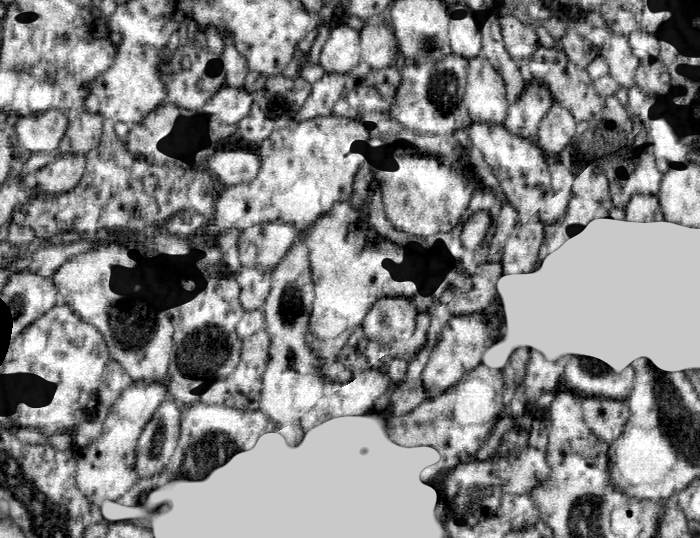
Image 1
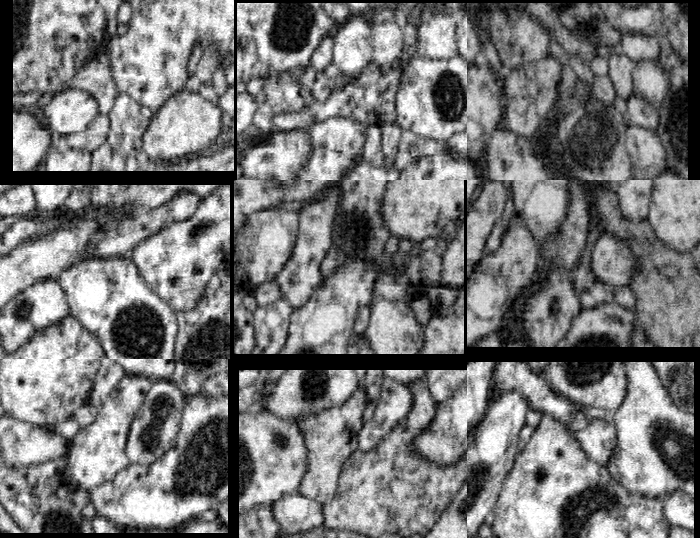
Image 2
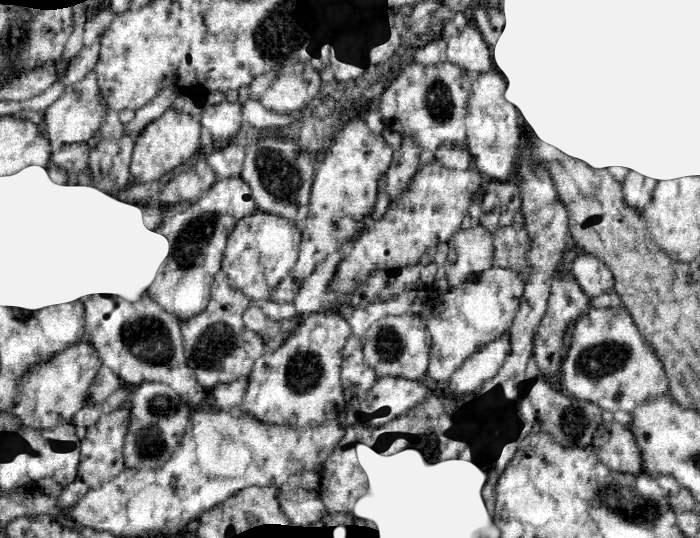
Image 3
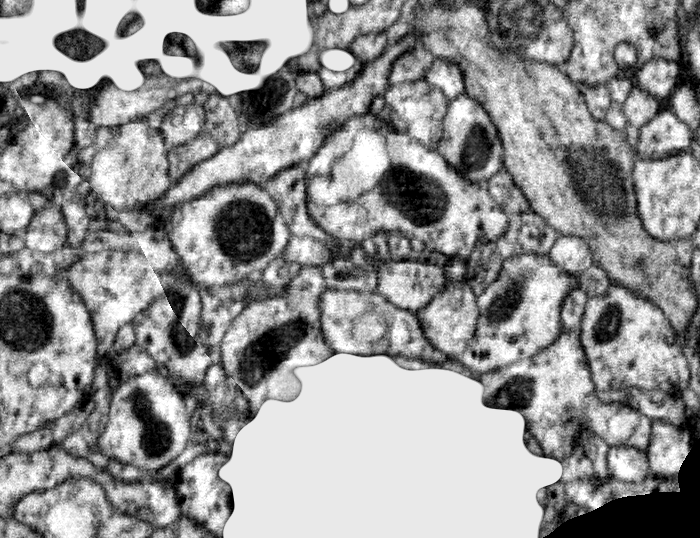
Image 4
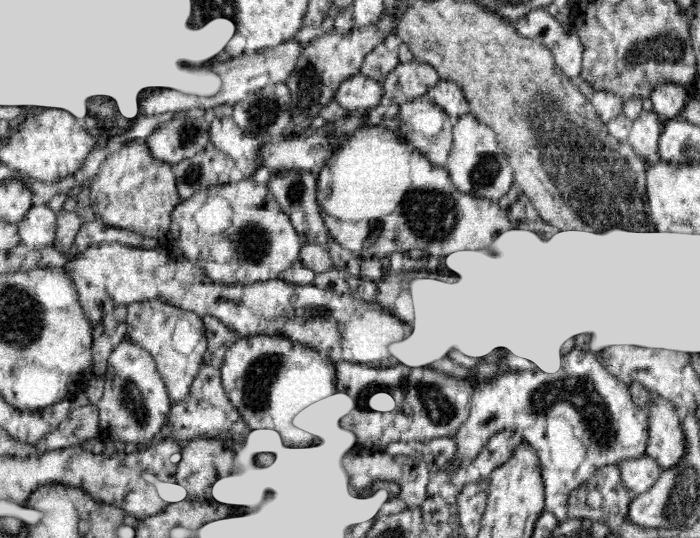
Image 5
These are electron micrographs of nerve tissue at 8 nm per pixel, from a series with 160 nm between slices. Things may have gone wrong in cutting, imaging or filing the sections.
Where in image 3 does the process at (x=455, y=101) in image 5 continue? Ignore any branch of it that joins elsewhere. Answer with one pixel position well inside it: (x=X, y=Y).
(x=468, y=48)

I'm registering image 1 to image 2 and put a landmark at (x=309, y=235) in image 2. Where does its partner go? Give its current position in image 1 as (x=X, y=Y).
(x=304, y=248)

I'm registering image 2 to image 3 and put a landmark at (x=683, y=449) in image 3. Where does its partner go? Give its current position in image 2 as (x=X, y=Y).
(x=676, y=452)

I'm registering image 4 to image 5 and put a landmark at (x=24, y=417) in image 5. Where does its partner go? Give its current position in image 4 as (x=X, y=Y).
(x=33, y=428)

